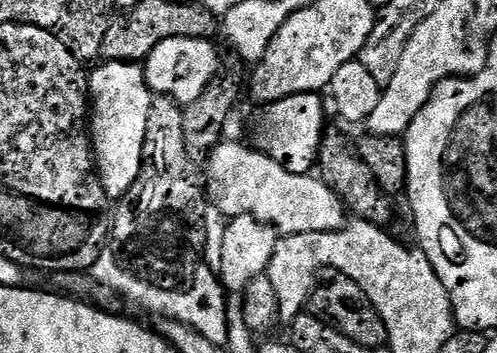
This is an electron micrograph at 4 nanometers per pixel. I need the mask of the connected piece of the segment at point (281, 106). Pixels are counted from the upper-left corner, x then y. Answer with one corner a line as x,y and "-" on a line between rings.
319,93
314,94
295,94
286,96
277,102
270,102
259,107
260,111
252,118
252,138
255,149
260,153
270,156
286,172
291,174
312,174
317,169
318,159
320,156
320,145
324,140
324,102
320,99

